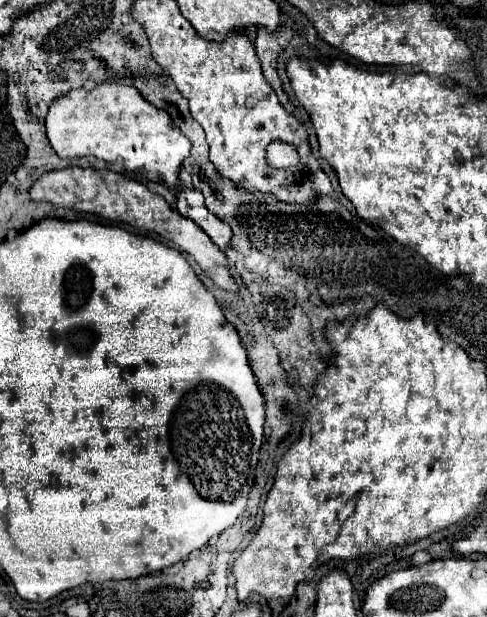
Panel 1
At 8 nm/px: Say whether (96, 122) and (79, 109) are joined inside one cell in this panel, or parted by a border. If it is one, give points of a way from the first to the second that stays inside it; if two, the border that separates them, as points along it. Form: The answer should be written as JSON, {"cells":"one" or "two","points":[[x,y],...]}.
{"cells":"one","points":[[83,122]]}

